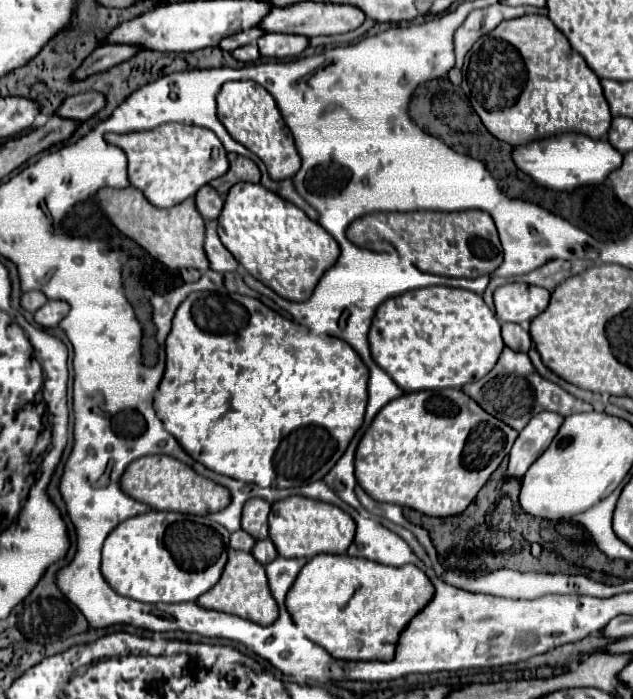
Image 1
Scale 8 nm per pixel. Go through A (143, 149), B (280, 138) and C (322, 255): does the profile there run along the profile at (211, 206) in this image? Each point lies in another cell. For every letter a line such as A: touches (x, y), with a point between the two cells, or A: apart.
A: touches (200, 188)
B: apart
C: touches (222, 209)

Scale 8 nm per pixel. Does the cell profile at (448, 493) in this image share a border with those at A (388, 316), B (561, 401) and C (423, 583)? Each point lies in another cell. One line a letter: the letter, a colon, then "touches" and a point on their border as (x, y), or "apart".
A: touches (433, 389)
B: touches (488, 412)
C: apart

